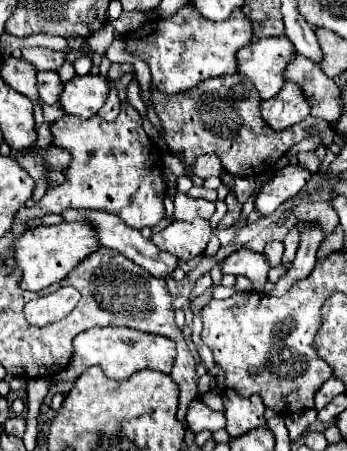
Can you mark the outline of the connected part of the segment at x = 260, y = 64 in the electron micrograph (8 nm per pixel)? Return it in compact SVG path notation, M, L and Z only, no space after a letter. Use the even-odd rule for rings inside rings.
M287 37L257 39L237 51L239 73L247 75L261 93L261 99L275 97L285 85L285 67L295 57L295 47Z

